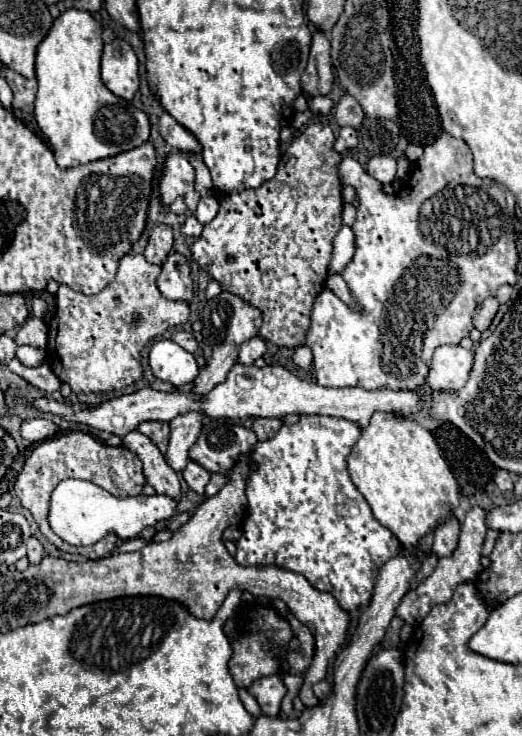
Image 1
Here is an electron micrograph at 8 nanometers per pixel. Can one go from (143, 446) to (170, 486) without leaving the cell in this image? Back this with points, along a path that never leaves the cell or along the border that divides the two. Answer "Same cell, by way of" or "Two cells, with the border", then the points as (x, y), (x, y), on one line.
Same cell, by way of (168, 487)

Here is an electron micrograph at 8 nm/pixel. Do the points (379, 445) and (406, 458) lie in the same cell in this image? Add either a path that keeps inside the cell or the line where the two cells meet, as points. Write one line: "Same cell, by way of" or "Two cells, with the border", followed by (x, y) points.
Same cell, by way of (390, 459)

